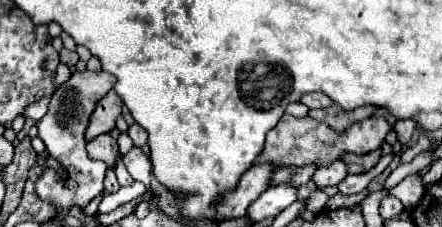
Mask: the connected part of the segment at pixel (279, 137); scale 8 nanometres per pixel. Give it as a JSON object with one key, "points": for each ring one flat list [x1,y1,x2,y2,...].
{"points":[[284,113,282,119,278,121,278,125,268,131,266,145,254,163,270,163,274,167,314,165,316,169,320,169,320,167,328,167,334,161,342,159,346,153,366,155,366,153,378,149,384,143,384,137,388,131,390,131,390,125,384,117,366,117,366,119,350,125,344,133,334,133,334,130,322,121,314,121,310,117,298,119,298,117]]}

